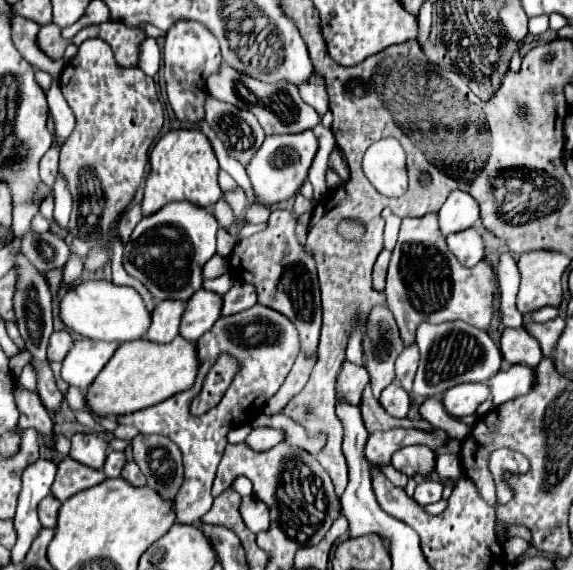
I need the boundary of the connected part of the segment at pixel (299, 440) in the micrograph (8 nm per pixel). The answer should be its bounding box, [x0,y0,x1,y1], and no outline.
[252,414,324,454]

